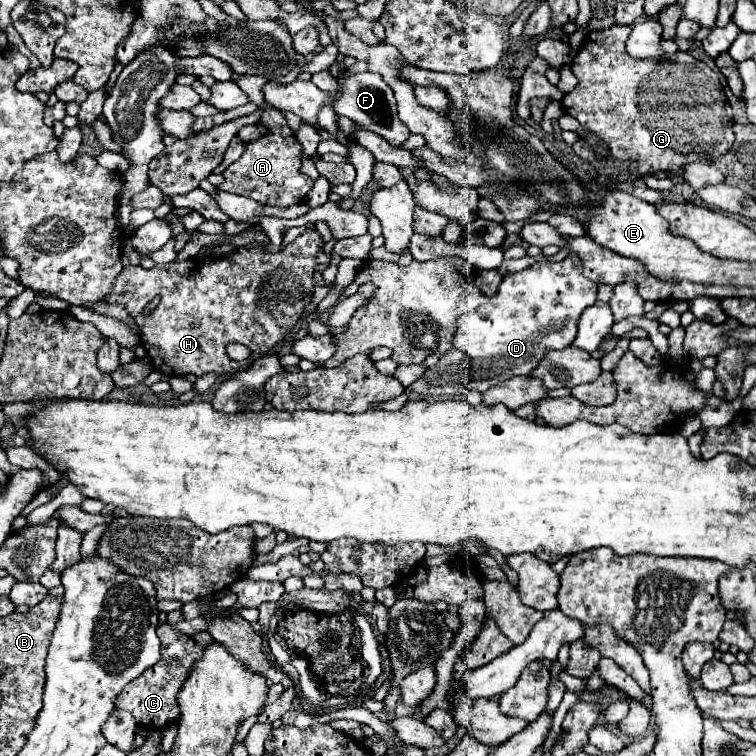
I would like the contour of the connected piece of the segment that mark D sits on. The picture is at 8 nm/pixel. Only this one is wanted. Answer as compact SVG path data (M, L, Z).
M570 254L562 262L536 262L522 272L506 274L498 286L496 296L492 296L480 310L466 312L458 318L460 326L454 334L452 350L442 354L434 368L430 368L410 388L406 388L410 400L420 400L426 396L462 398L468 390L486 392L490 386L496 386L498 382L510 380L514 376L530 376L546 352L562 350L574 342L584 308L596 302L596 290L598 286L582 274L578 254Z

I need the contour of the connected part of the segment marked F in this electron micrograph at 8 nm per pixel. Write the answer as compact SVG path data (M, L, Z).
M332 62L328 66L328 72L332 78L336 78L340 92L342 92L338 96L338 100L334 102L334 112L338 116L348 116L350 120L358 122L360 126L366 126L368 130L372 130L374 134L378 134L386 142L390 142L390 146L402 148L402 144L410 136L410 130L406 130L406 124L400 122L400 118L398 118L396 98L394 98L394 92L390 90L390 86L386 86L386 82L382 82L382 78L378 78L376 74L370 74L370 72L352 74L350 70L346 70L342 66L342 62Z

